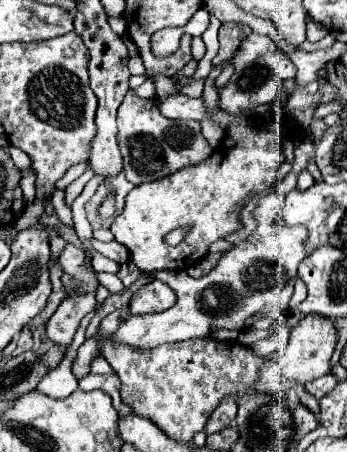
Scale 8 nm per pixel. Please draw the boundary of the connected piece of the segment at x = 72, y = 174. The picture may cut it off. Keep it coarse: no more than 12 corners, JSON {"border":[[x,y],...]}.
{"border":[[87,162],[75,164],[57,182],[57,188],[67,188],[85,170]]}

